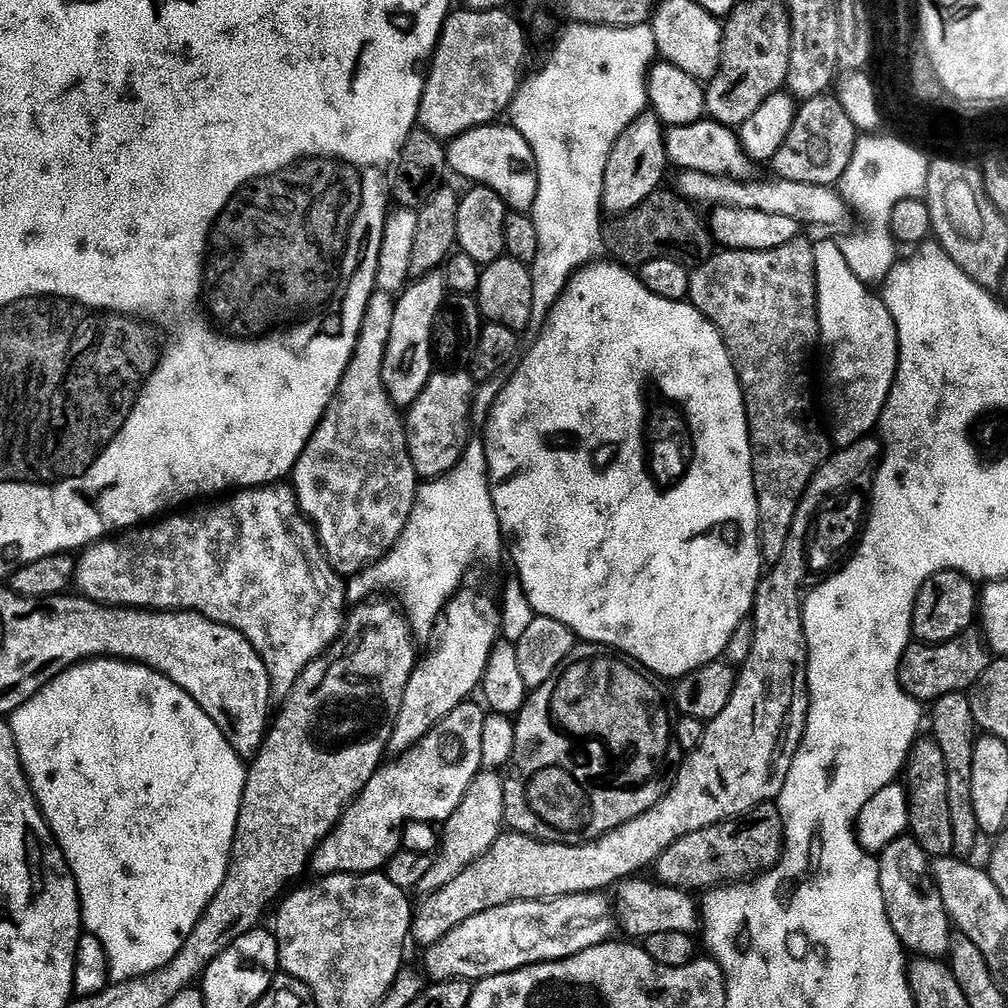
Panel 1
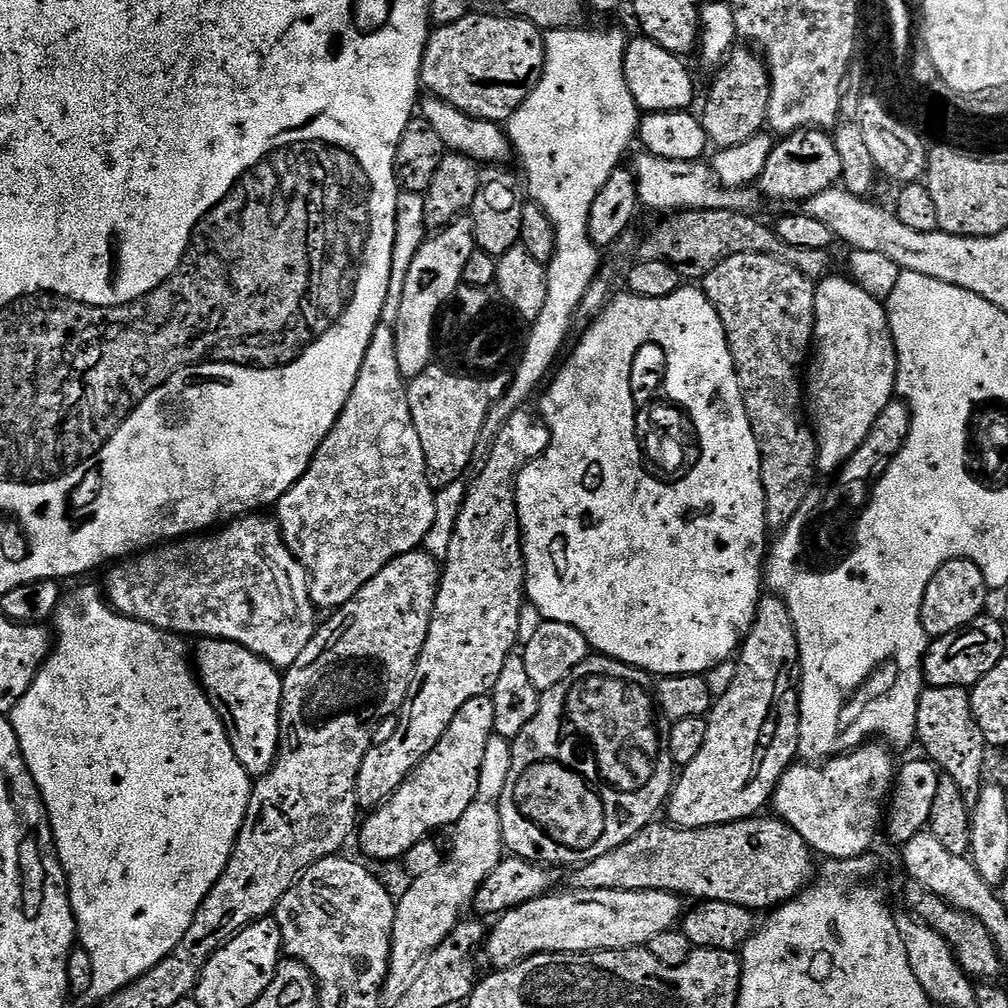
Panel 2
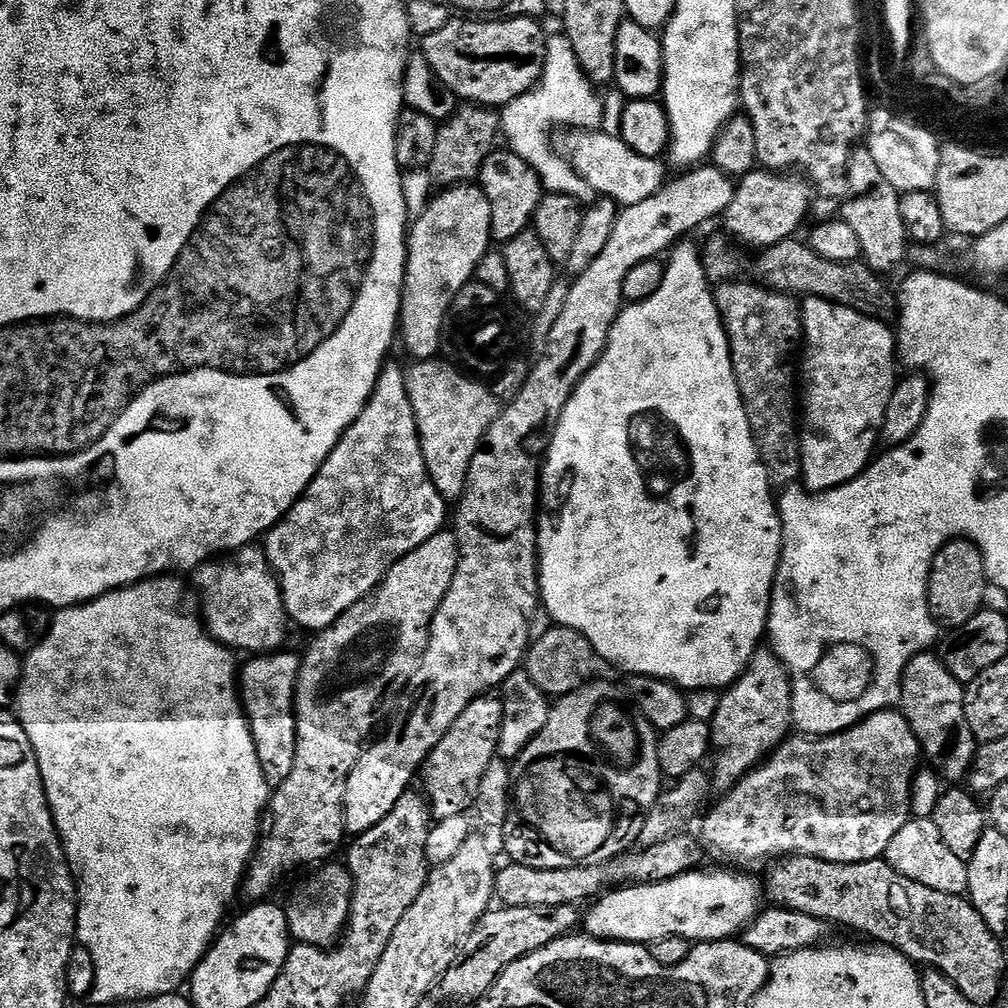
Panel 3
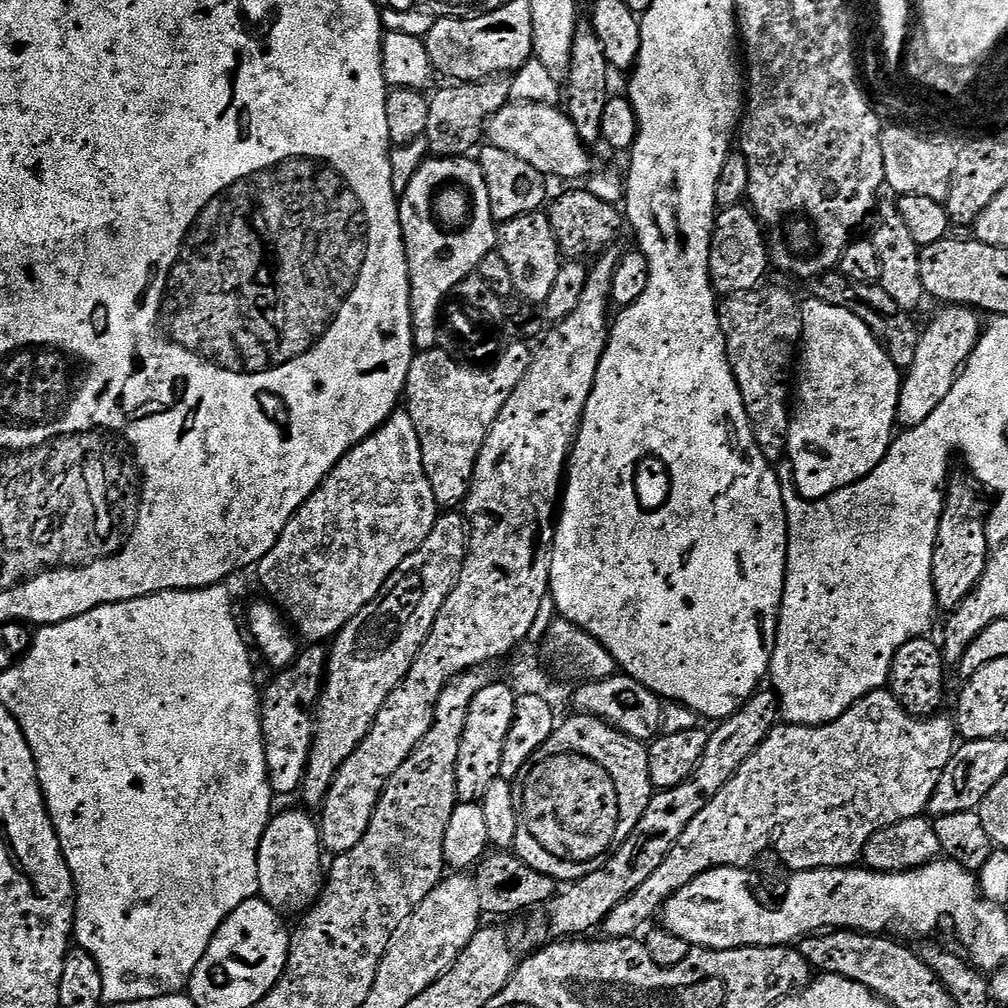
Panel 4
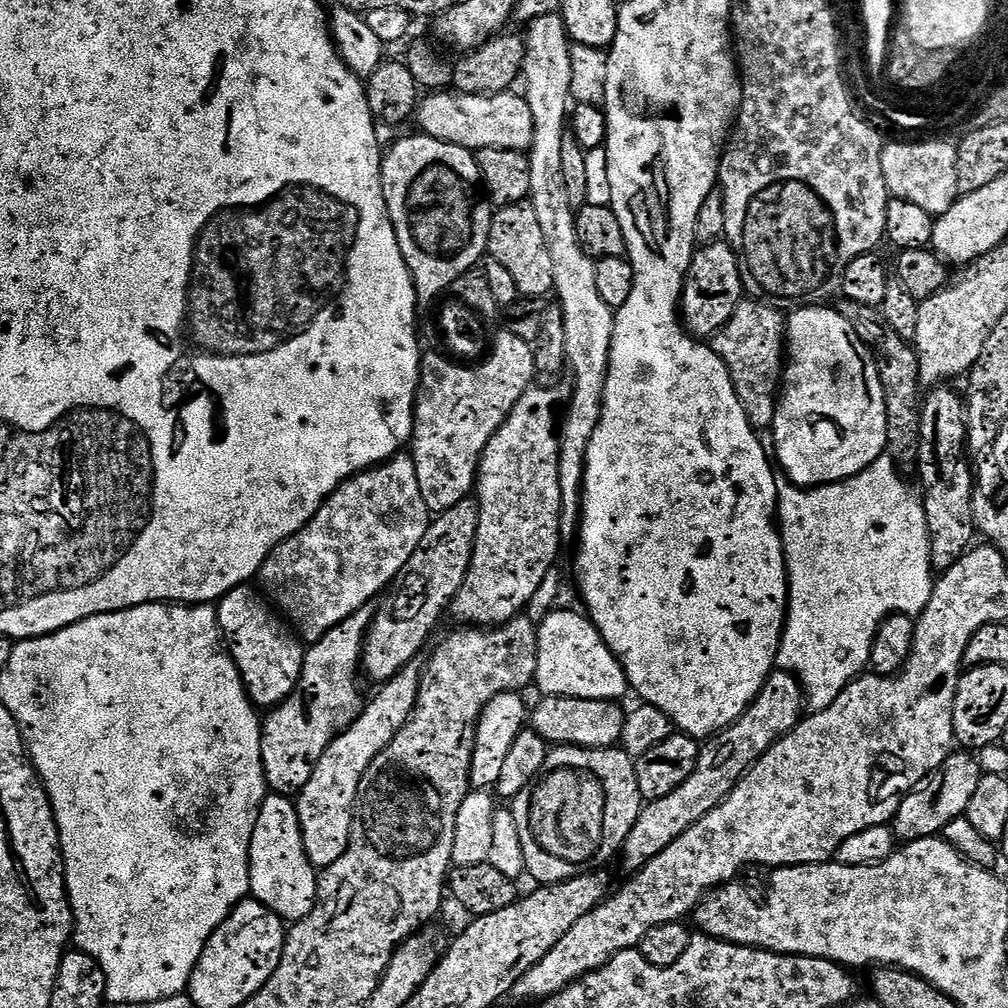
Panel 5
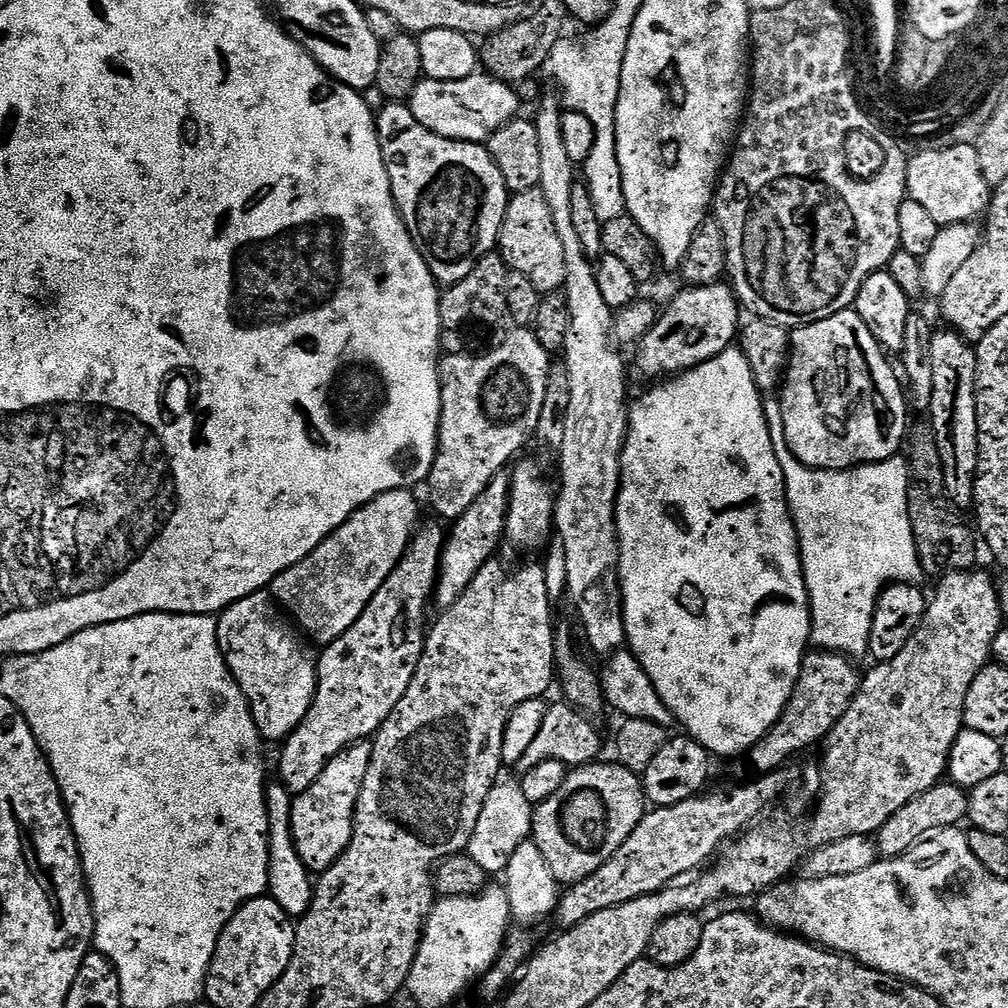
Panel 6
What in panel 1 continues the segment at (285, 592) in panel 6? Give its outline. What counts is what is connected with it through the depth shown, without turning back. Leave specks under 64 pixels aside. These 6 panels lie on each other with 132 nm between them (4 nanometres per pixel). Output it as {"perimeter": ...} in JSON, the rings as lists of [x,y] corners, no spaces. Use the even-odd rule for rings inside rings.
{"perimeter":[[[379,290],[372,293],[362,318],[354,354],[346,366],[346,374],[290,473],[290,484],[301,513],[312,525],[329,566],[341,578],[357,576],[378,563],[398,542],[416,505],[418,477],[408,453],[406,424],[401,409],[392,403],[382,382],[382,366],[386,358],[386,346],[390,342],[390,326],[394,322],[395,309],[393,295]]]}

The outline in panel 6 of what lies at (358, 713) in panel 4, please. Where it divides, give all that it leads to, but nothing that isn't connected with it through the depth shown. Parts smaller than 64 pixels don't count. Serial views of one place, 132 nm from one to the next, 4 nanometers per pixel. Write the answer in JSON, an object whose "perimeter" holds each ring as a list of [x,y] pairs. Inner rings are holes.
{"perimeter":[[[507,475],[496,476],[488,483],[486,490],[482,490],[482,494],[470,502],[470,510],[451,521],[446,532],[444,550],[440,554],[440,575],[436,578],[434,589],[435,603],[440,603],[441,609],[450,607],[466,590],[466,586],[474,582],[474,574],[478,574],[478,570],[482,570],[482,566],[486,566],[486,562],[499,553],[496,551],[500,548],[500,540],[502,544],[505,539],[504,527],[511,489],[512,482]]]}

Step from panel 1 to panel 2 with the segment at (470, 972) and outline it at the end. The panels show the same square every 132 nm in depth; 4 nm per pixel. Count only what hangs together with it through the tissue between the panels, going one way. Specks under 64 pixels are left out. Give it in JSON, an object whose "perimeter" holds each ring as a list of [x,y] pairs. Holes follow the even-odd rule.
{"perimeter":[[[567,891],[510,908],[495,921],[482,948],[483,955],[485,952],[492,959],[493,969],[512,968],[544,952],[602,952],[644,946],[654,934],[677,927],[682,916],[682,900],[675,892]]]}

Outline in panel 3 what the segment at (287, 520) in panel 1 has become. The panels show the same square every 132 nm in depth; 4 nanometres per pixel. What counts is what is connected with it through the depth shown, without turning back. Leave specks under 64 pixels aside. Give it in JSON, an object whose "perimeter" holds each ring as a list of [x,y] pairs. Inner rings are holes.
{"perimeter":[[[249,546],[238,552],[225,555],[223,558],[209,559],[207,564],[195,569],[196,588],[200,591],[200,604],[204,607],[202,623],[219,644],[248,654],[271,654],[281,647],[280,644],[288,636],[290,621],[288,611],[284,608],[284,599],[280,593],[280,581],[276,579],[263,547]]]}

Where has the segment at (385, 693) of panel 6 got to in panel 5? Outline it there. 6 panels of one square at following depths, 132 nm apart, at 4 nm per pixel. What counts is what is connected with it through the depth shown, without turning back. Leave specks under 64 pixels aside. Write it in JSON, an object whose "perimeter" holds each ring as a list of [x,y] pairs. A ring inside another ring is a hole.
{"perimeter":[[[371,607],[359,608],[354,615],[346,618],[338,626],[329,630],[320,641],[311,645],[304,654],[304,669],[295,690],[281,704],[276,705],[262,720],[262,754],[264,777],[273,793],[286,797],[295,797],[310,782],[310,774],[314,774],[314,766],[318,758],[330,746],[330,742],[339,733],[345,732],[360,713],[364,711],[366,696],[356,689],[356,668],[361,667],[364,655],[364,641],[368,634],[374,612]]]}

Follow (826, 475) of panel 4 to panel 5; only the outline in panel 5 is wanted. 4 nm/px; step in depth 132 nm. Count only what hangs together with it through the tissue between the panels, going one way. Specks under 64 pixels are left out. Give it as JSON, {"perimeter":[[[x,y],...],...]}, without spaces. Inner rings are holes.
{"perimeter":[[[800,306],[786,320],[786,367],[776,417],[770,429],[776,443],[774,456],[779,467],[801,488],[838,484],[865,472],[888,447],[888,418],[884,387],[876,368],[873,349],[864,343],[854,326],[835,307]]]}

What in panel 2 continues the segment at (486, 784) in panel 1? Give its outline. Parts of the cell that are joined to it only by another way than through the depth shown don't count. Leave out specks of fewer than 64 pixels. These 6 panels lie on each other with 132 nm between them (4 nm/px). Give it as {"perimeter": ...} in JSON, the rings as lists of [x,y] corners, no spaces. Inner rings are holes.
{"perimeter":[[[476,799],[454,825],[452,834],[452,853],[443,857],[439,870],[412,880],[396,900],[388,977],[384,980],[382,997],[385,1005],[398,1002],[414,986],[414,978],[418,978],[421,968],[428,963],[428,955],[461,923],[464,907],[475,901],[476,891],[505,855],[500,810],[493,801]]]}

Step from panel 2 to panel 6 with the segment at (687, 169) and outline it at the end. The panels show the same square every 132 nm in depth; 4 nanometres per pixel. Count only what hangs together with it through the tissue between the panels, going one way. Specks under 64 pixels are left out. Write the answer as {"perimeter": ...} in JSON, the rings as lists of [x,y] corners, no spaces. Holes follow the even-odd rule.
{"perimeter":[[[473,74],[458,81],[421,78],[406,103],[426,130],[442,138],[484,144],[502,125],[517,119],[520,100],[512,88],[515,87],[511,83],[487,74]]]}

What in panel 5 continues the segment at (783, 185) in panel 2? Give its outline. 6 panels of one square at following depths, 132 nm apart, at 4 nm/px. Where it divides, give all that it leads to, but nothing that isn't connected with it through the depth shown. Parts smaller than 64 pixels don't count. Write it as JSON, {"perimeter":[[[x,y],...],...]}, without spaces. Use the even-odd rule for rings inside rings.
{"perimeter":[[[705,243],[693,256],[688,279],[684,281],[682,320],[687,331],[697,338],[715,337],[721,328],[728,325],[734,310],[745,299],[744,280],[741,257],[731,243]]]}

